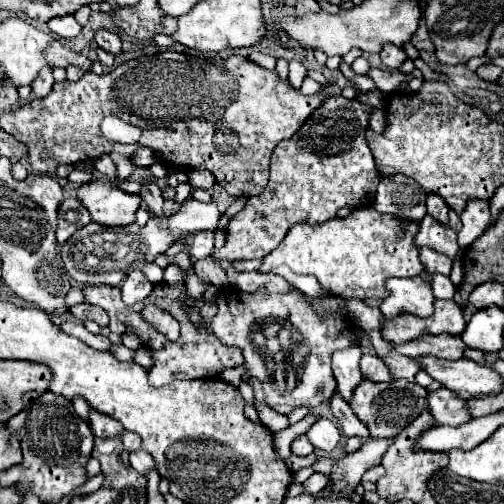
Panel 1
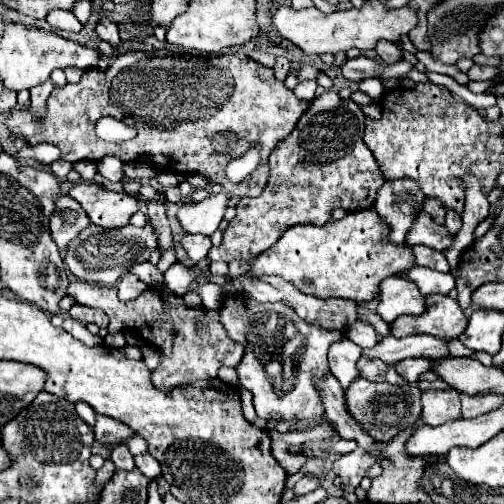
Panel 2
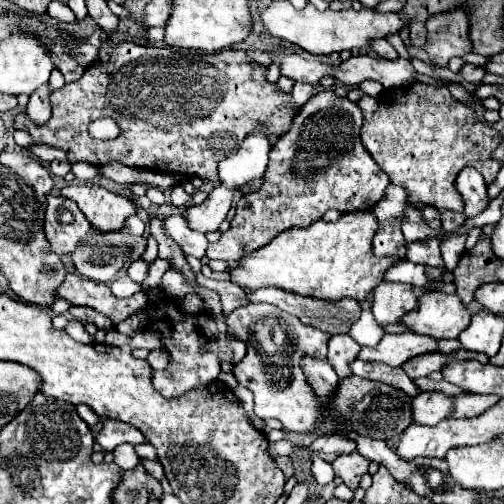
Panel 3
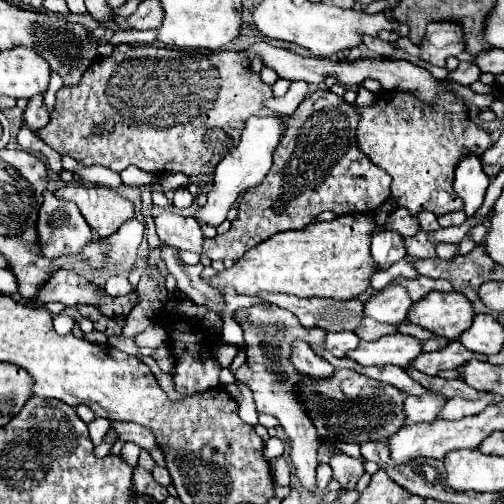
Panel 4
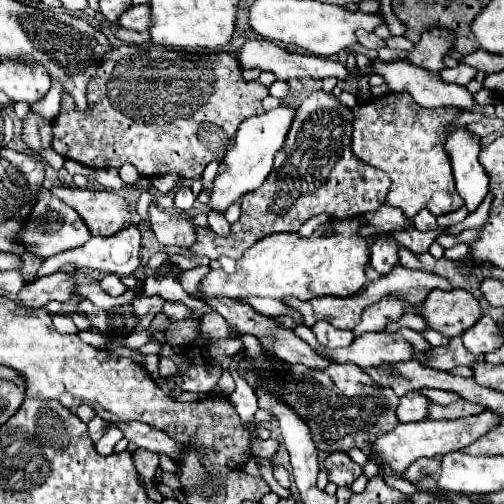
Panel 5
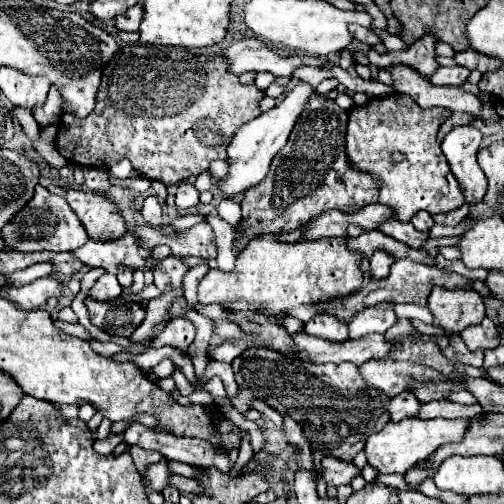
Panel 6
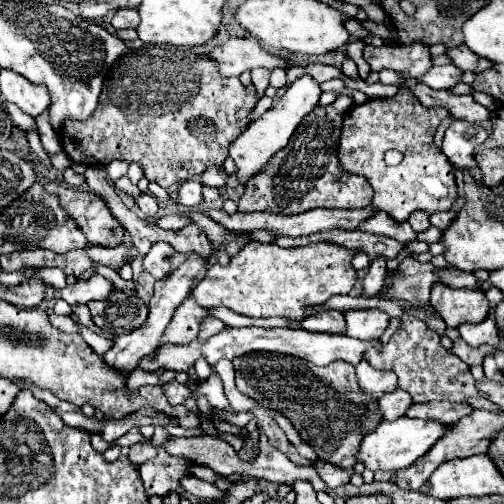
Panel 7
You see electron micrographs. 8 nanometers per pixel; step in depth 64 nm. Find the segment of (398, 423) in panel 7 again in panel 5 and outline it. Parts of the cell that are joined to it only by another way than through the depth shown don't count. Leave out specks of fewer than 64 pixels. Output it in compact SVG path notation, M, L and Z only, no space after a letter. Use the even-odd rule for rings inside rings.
M484 410L482 414L476 416L466 416L460 420L420 420L420 422L410 422L410 424L398 424L392 432L378 436L378 440L372 444L372 454L380 456L392 470L404 472L414 460L426 456L444 456L452 450L462 450L468 444L476 442L478 436L484 436L488 430L492 430L496 424L500 424L502 416L496 416L494 412Z

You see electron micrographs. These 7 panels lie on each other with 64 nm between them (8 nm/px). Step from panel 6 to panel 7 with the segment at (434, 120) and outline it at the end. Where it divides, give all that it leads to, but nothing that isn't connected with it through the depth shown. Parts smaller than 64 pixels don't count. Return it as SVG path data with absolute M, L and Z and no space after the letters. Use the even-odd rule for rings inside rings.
M400 88L392 98L372 98L362 106L354 106L346 112L342 142L338 148L340 162L346 172L364 174L374 188L374 206L388 212L394 220L408 220L416 210L428 214L450 210L458 198L458 186L454 180L448 158L434 146L434 132L448 112L444 108L424 108L410 90ZM388 150L400 150L404 160L398 166L386 166L384 154Z

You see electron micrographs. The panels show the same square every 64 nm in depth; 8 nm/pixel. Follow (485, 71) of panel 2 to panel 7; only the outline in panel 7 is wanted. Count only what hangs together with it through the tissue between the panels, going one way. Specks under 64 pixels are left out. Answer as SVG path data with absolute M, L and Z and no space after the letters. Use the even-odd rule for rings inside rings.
M450 64L450 66L434 66L428 74L420 78L420 82L428 84L434 90L444 90L444 88L454 88L462 78L462 72Z

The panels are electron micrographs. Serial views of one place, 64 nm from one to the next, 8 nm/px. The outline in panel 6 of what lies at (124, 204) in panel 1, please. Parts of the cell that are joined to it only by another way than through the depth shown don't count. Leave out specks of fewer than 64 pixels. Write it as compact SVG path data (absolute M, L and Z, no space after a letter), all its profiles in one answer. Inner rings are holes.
M48 186L52 194L60 194L66 198L70 208L78 214L80 222L84 224L86 232L94 240L116 240L124 236L126 222L122 218L120 208L104 194L74 190L74 188L60 188Z

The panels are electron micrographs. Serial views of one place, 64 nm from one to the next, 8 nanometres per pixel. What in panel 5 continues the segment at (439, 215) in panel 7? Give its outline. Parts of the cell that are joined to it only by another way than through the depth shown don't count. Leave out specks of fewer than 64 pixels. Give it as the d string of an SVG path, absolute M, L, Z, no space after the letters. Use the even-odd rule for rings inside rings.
M460 208L460 210L450 212L450 214L442 214L442 216L438 216L438 226L442 226L442 228L454 226L454 224L462 222L466 216L468 216L468 210L466 208Z

